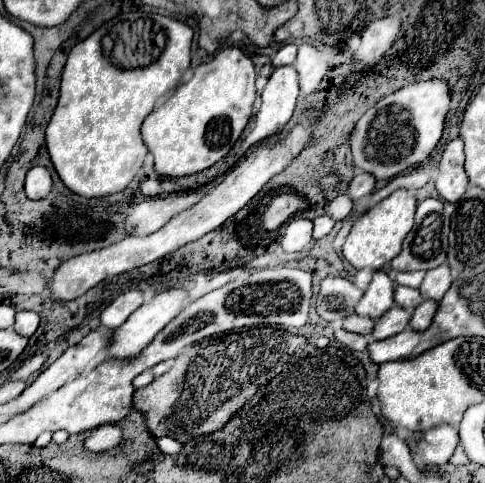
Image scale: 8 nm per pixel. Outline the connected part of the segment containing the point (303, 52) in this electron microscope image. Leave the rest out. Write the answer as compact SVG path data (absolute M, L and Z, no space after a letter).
M301 44L299 46L299 54L297 54L297 60L295 60L293 66L299 72L299 86L301 86L303 96L315 92L317 86L321 84L323 76L329 70L329 64L327 64L325 56L311 44Z

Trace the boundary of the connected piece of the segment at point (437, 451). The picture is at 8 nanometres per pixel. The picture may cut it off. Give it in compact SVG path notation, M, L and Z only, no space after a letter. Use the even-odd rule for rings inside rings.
M437 426L427 430L423 442L423 466L447 464L457 444L459 434L455 426Z

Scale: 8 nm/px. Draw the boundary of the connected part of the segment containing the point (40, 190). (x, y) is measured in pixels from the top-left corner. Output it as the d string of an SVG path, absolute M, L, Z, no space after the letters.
M35 166L27 172L25 192L31 200L45 198L51 192L51 186L53 186L53 180L51 180L51 174L45 166Z

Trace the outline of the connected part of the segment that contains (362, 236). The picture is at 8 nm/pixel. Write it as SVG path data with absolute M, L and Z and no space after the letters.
M405 188L395 190L391 196L381 200L377 206L373 206L367 214L363 214L353 224L349 236L343 244L345 260L357 270L361 270L361 268L381 270L385 264L389 264L401 252L401 244L413 226L415 208L417 208L417 198L413 192L409 192Z

